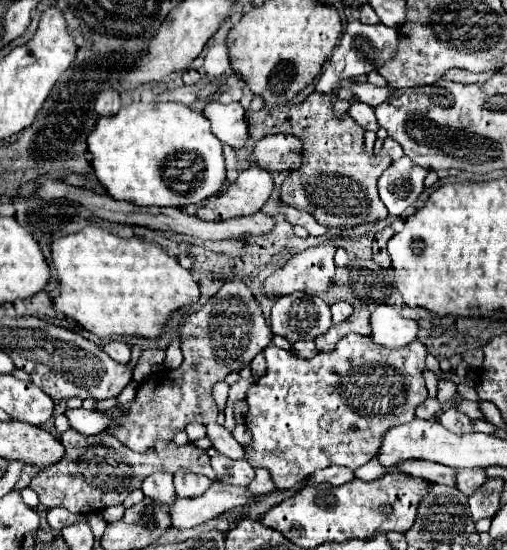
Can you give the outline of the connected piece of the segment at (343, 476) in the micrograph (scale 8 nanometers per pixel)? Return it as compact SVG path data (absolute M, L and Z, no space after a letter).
M326 467L326 471L316 471L312 477L304 481L304 485L320 485L320 483L330 483L332 487L340 487L348 481L354 479L354 473L346 467Z

